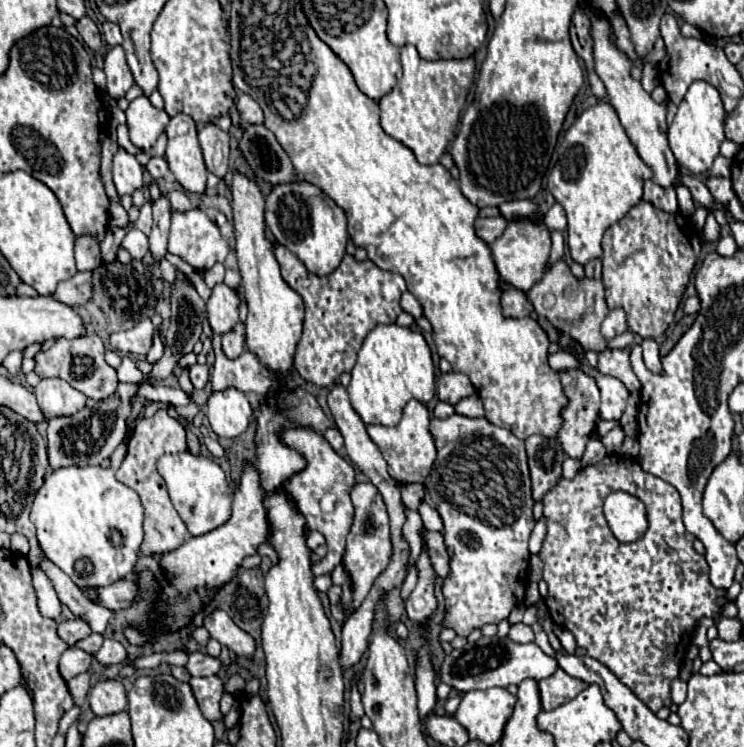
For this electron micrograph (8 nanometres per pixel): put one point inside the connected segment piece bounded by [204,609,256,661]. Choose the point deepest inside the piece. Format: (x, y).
(222, 628)

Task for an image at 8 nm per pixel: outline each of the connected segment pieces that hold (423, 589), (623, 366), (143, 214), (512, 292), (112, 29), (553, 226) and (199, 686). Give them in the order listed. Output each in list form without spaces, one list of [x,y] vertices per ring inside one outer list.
[[[422,551],[422,555],[420,555],[418,571],[420,571],[420,579],[418,579],[416,589],[410,593],[410,597],[406,601],[406,611],[408,611],[408,617],[414,623],[422,625],[438,605],[436,597],[434,597],[434,585],[432,585],[434,569],[430,565],[430,559],[428,559],[426,551]]]
[[[606,349],[606,351],[598,353],[596,371],[602,375],[610,375],[610,377],[620,379],[626,385],[626,389],[630,391],[630,395],[634,399],[640,399],[640,381],[632,373],[626,349]]]
[[[148,203],[140,209],[140,217],[138,217],[138,221],[134,225],[136,225],[136,229],[140,229],[146,235],[150,233],[150,229],[152,229],[152,207]]]
[[[512,287],[502,293],[500,307],[502,307],[504,317],[512,317],[512,319],[528,317],[530,311],[532,311],[532,305],[528,303],[526,295],[520,289],[512,289]]]
[[[104,23],[102,25],[102,33],[104,33],[104,39],[106,39],[106,43],[110,45],[110,47],[114,47],[114,45],[120,45],[122,43],[122,35],[120,35],[120,29],[114,25],[114,23]]]
[[[554,203],[554,205],[544,213],[542,221],[544,221],[544,225],[548,225],[550,231],[562,231],[562,233],[566,231],[566,215],[564,215],[564,209],[562,209],[558,203]]]
[[[217,675],[209,677],[192,677],[190,679],[190,687],[192,687],[192,693],[200,705],[200,711],[202,715],[208,719],[208,721],[216,721],[222,717],[220,713],[220,697],[224,693],[224,685],[221,679]]]

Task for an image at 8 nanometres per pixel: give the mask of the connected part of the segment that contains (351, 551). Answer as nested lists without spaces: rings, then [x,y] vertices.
[[[356,483],[352,487],[352,505],[354,505],[354,521],[352,529],[346,537],[346,551],[342,565],[350,577],[352,583],[352,611],[360,607],[364,597],[368,595],[374,579],[386,569],[390,553],[392,553],[392,543],[390,543],[390,525],[388,525],[388,511],[386,505],[380,497],[380,491],[372,483]]]

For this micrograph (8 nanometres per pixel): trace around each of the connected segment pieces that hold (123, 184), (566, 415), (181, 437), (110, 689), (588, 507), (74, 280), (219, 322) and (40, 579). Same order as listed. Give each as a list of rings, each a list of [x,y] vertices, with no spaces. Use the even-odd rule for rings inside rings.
[[[118,149],[114,155],[114,185],[118,195],[132,195],[136,189],[142,187],[142,165],[136,161],[134,155]]]
[[[568,369],[568,371],[558,371],[560,373],[560,383],[562,383],[562,391],[568,399],[568,403],[562,409],[562,427],[558,431],[558,441],[564,449],[566,455],[570,455],[572,459],[580,459],[584,455],[586,443],[590,439],[590,435],[594,433],[596,421],[598,421],[598,407],[600,407],[600,391],[598,385],[594,381],[594,377],[588,377],[588,373],[584,373],[582,369]]]
[[[164,409],[156,411],[154,417],[144,419],[136,425],[134,433],[128,439],[128,451],[126,457],[120,465],[120,469],[116,471],[116,479],[122,481],[124,485],[132,487],[144,505],[144,541],[140,545],[140,555],[152,555],[152,553],[166,553],[172,551],[176,547],[180,547],[188,537],[188,529],[184,525],[184,521],[176,515],[176,509],[170,503],[164,479],[160,477],[158,469],[156,469],[156,461],[168,453],[168,451],[188,451],[186,447],[186,429],[182,427],[182,423],[174,417],[170,417]]]
[[[112,679],[98,681],[88,693],[88,703],[90,703],[90,709],[94,711],[94,715],[98,715],[98,717],[120,713],[128,705],[124,685],[120,681],[112,681]]]
[[[606,455],[606,457],[604,457],[602,461],[598,461],[596,465],[582,467],[582,469],[576,473],[574,479],[568,481],[568,479],[562,477],[562,479],[544,495],[542,503],[544,503],[544,515],[548,517],[548,535],[546,535],[544,543],[542,543],[540,555],[542,555],[542,561],[544,561],[544,575],[542,575],[542,577],[544,577],[544,581],[548,583],[546,607],[548,607],[548,611],[550,611],[550,617],[556,619],[556,623],[564,625],[564,627],[574,635],[576,645],[582,647],[582,649],[586,649],[586,653],[588,653],[590,657],[594,657],[594,659],[598,659],[602,665],[606,665],[606,667],[608,667],[608,669],[610,669],[610,671],[612,671],[612,673],[614,673],[614,675],[642,701],[642,703],[648,705],[648,709],[652,709],[652,711],[656,713],[656,711],[662,709],[662,707],[670,707],[670,705],[672,705],[672,699],[670,699],[670,683],[678,677],[680,667],[682,667],[682,663],[684,663],[684,659],[686,659],[684,653],[686,653],[686,649],[688,649],[690,643],[692,643],[688,637],[692,635],[694,625],[698,623],[698,619],[702,619],[702,617],[712,617],[712,619],[716,619],[716,617],[720,615],[720,607],[716,605],[716,599],[726,595],[724,589],[716,589],[716,587],[710,583],[710,579],[708,579],[708,563],[706,563],[704,555],[700,555],[700,553],[694,551],[694,547],[692,547],[692,543],[694,543],[696,537],[694,537],[692,533],[688,533],[686,527],[684,527],[684,523],[682,523],[682,505],[680,505],[680,495],[678,495],[678,491],[676,491],[670,483],[666,483],[666,481],[662,481],[662,479],[650,475],[650,473],[644,473],[642,467],[638,465],[638,461],[632,459],[632,457]],[[612,491],[628,491],[628,493],[640,497],[640,499],[646,503],[646,509],[648,509],[648,515],[650,515],[650,527],[648,527],[646,535],[644,535],[640,541],[634,541],[634,543],[624,545],[624,543],[620,543],[620,541],[612,535],[612,531],[610,531],[610,527],[608,527],[608,523],[606,523],[606,519],[604,519],[604,513],[602,513],[604,499],[606,499],[606,495],[610,495]]]
[[[76,273],[74,277],[62,281],[52,297],[70,307],[82,307],[92,297],[92,273]]]
[[[224,283],[212,287],[212,295],[208,299],[208,323],[214,333],[228,333],[238,323],[238,305],[240,297],[234,289]]]
[[[34,567],[34,589],[36,589],[36,595],[38,595],[40,613],[48,619],[58,619],[62,605],[56,597],[56,591],[52,589],[52,583],[48,581],[48,577],[38,567]]]

